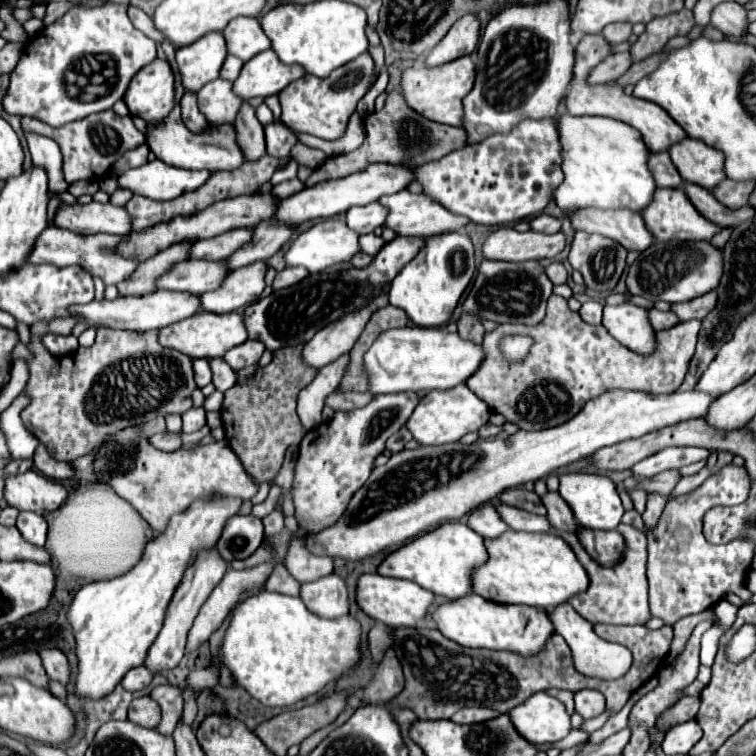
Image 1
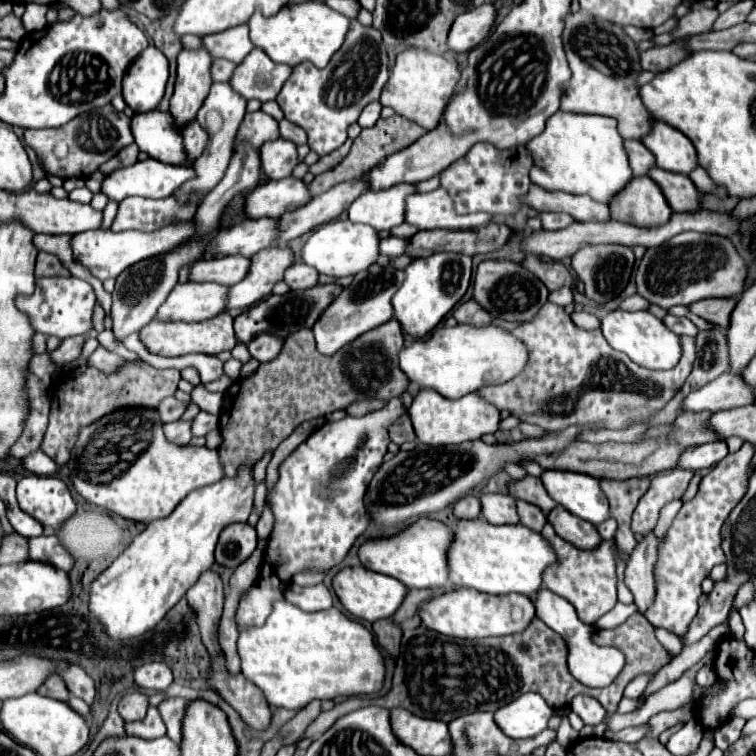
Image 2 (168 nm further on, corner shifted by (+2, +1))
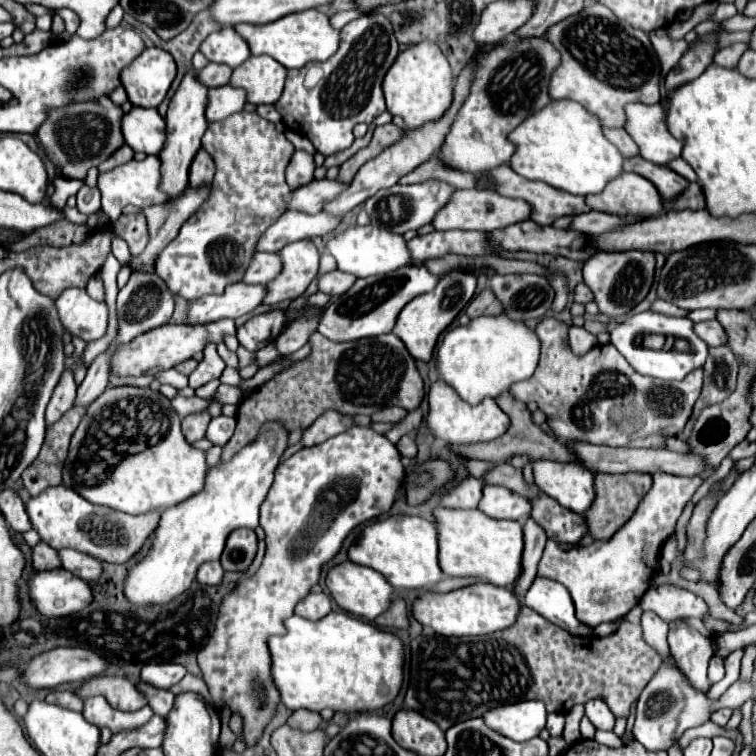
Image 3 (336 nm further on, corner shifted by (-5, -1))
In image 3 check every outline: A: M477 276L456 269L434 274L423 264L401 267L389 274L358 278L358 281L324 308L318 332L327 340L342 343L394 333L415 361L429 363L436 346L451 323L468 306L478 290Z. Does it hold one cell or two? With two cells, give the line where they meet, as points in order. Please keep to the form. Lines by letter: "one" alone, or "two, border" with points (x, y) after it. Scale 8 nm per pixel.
A: two, border (446, 273), (428, 292), (418, 294), (402, 308), (396, 316), (392, 331)

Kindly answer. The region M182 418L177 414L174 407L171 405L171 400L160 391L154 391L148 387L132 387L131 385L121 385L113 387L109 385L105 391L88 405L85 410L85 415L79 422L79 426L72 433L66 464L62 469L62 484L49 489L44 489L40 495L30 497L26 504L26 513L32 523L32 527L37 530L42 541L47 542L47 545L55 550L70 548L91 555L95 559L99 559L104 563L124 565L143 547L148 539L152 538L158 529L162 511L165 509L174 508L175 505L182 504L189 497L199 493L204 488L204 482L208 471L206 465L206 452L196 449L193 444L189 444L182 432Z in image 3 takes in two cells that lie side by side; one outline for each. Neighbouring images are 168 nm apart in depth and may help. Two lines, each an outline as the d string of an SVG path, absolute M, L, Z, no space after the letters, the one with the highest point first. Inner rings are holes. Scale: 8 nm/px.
M110 384L91 405L86 407L85 415L83 415L79 426L72 433L66 464L64 464L62 469L62 484L76 491L86 501L90 501L94 505L110 507L110 509L130 515L142 515L151 510L160 510L162 512L165 509L174 508L175 505L182 504L182 501L186 501L186 499L194 496L195 493L199 493L204 488L208 465L206 465L206 452L196 449L193 444L187 442L183 435L181 424L182 418L177 414L174 407L172 407L171 400L162 395L160 391L154 391L150 389L150 386L132 387L131 385L121 385L120 387L113 387Z
M60 484L59 486L44 489L40 495L30 497L26 504L26 513L32 523L32 527L37 530L42 541L55 550L70 548L91 555L95 559L99 559L104 563L124 565L143 547L148 539L152 538L158 529L162 512L160 510L151 510L142 515L130 515L104 507L102 505L94 505L90 501L86 501L79 493Z

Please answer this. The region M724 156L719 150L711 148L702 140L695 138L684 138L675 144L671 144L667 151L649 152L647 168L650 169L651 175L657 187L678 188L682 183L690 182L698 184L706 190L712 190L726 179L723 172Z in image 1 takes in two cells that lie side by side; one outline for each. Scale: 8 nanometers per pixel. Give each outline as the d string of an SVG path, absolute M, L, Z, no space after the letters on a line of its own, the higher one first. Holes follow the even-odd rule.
M684 138L669 146L668 155L682 180L712 190L726 179L723 172L724 156L702 140Z
M667 151L649 152L647 168L650 169L657 187L678 188L685 182L674 167Z

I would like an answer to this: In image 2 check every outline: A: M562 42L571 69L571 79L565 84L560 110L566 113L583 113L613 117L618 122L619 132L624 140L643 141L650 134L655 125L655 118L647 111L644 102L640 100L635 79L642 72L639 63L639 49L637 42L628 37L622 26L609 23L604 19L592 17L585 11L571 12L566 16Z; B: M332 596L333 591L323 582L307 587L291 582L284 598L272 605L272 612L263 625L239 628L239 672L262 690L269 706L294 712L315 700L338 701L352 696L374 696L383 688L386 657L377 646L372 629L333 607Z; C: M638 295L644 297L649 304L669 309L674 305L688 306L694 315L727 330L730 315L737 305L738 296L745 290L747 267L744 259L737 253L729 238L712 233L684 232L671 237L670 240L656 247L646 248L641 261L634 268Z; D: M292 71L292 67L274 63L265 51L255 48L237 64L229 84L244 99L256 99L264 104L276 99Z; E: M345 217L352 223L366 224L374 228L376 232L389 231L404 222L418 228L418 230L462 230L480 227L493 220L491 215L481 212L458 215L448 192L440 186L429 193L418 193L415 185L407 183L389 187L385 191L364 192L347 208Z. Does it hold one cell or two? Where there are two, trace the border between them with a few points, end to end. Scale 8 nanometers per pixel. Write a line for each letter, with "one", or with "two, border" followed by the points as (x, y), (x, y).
A: one
B: two, border (284, 598), (308, 612), (332, 607)
C: two, border (737, 298), (732, 296), (707, 297), (686, 305)
D: one
E: two, border (416, 192), (409, 194), (404, 199), (405, 221)

